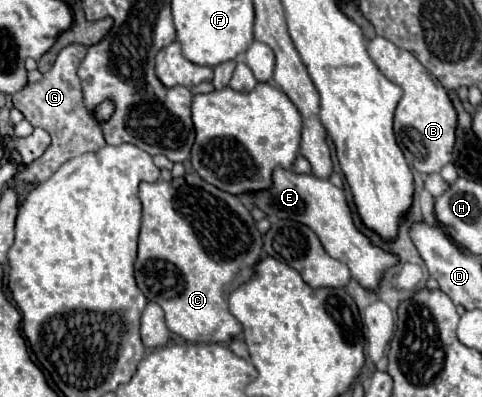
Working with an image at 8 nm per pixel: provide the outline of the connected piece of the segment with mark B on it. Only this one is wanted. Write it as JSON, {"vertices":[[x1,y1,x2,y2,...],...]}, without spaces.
{"vertices":[[377,36,367,42,367,50,377,68,397,86,403,88,403,96,395,110,395,136,411,168,421,174,439,172,453,160,457,112,449,100,445,88,427,72,427,68,407,50,397,48,393,42]]}

